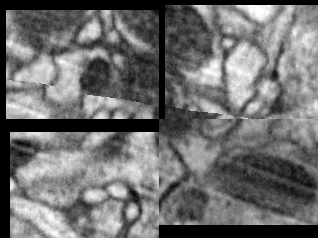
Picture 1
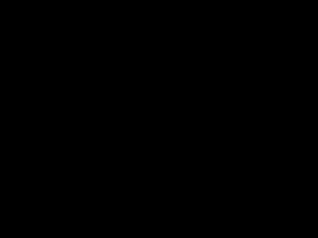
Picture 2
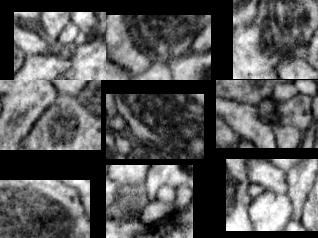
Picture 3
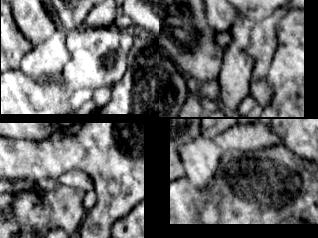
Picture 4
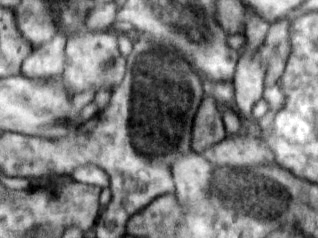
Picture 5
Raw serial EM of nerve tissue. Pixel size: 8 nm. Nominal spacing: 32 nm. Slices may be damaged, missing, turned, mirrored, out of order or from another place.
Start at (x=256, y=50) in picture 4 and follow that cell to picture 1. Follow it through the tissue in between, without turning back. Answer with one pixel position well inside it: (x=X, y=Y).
(x=269, y=38)

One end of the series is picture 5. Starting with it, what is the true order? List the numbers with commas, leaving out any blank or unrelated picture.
5, 4, 1, 3

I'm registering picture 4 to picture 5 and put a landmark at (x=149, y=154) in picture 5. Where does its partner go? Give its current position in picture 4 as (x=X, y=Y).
(x=133, y=157)

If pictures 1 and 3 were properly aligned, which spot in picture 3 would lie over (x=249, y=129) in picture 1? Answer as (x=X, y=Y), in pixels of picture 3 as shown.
(x=34, y=74)

